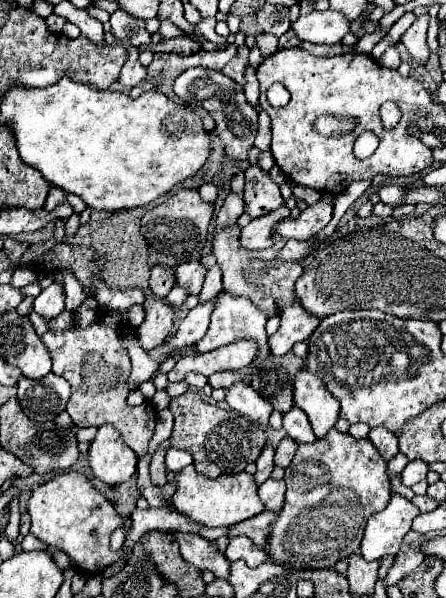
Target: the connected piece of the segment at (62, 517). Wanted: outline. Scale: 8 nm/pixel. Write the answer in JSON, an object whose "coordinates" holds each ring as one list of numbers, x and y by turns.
{"coordinates":[[60,474,54,480,38,486,28,500,26,512,32,520,30,534,34,534,42,542,48,542,50,548,66,552,82,574,94,576,112,562,124,558,124,550,110,550,110,534,122,524,126,524,126,530,130,530,130,522,126,522,126,518,122,518,114,510,110,500,104,498,86,480,84,474]]}

